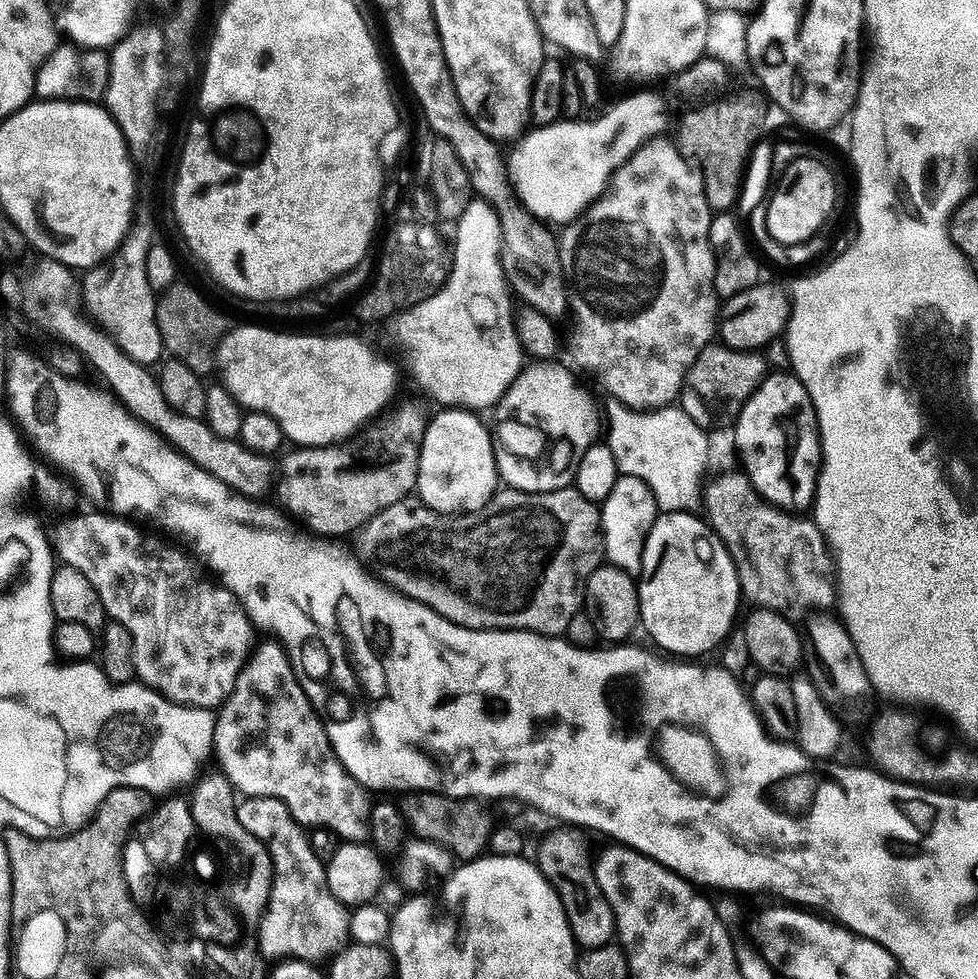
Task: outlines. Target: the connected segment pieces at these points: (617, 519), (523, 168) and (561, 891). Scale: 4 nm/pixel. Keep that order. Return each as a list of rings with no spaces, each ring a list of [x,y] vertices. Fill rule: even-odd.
[[[621,475],[614,482],[614,490],[599,505],[600,532],[604,535],[604,560],[629,574],[639,573],[642,550],[658,515],[655,496],[641,478]]]
[[[636,92],[620,100],[605,116],[597,120],[561,118],[555,124],[545,124],[525,131],[511,145],[512,153],[506,156],[506,180],[517,201],[529,216],[549,225],[568,224],[583,217],[588,209],[609,191],[614,173],[620,165],[650,140],[655,140],[668,124],[664,104],[652,92]]]
[[[556,826],[553,832],[545,834],[534,855],[534,863],[540,873],[550,882],[550,886],[558,894],[572,931],[581,949],[597,948],[603,944],[613,943],[614,917],[610,902],[602,894],[596,881],[596,869],[593,857],[584,850],[584,844],[575,836],[568,826]]]

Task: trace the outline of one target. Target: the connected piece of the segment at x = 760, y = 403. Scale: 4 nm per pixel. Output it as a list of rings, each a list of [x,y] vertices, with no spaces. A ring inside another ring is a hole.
[[[776,370],[765,378],[747,402],[742,406],[734,425],[736,448],[740,451],[742,471],[748,481],[758,490],[764,500],[793,514],[811,509],[816,498],[816,482],[820,474],[822,453],[820,451],[820,429],[816,426],[816,411],[806,386],[791,371]]]

